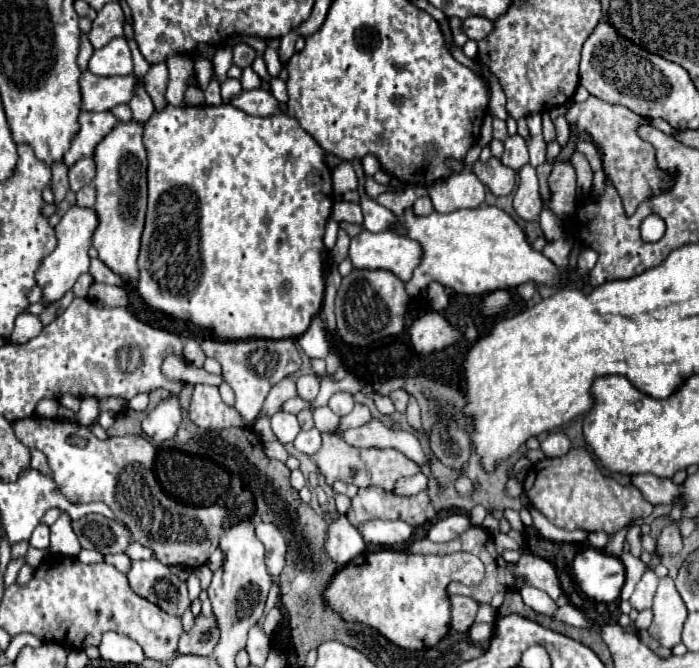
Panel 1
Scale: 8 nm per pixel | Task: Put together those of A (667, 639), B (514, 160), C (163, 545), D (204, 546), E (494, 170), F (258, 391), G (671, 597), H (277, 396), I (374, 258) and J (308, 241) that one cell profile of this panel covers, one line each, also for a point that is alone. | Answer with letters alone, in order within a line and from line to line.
A G
B
C D
E
F
H
I
J

